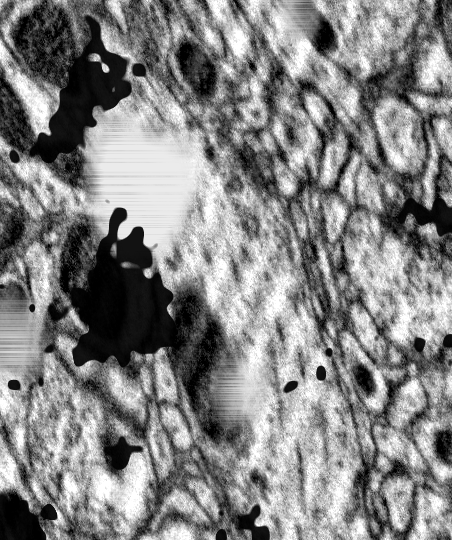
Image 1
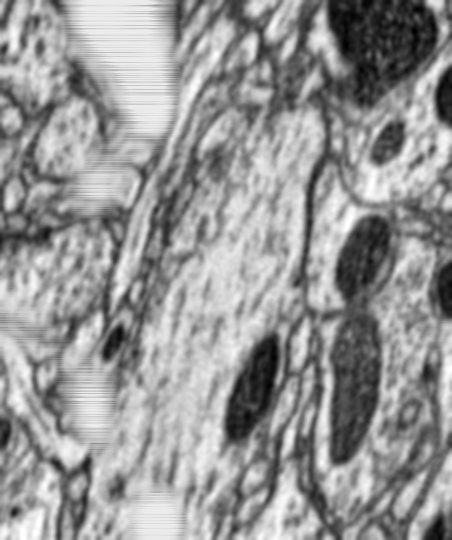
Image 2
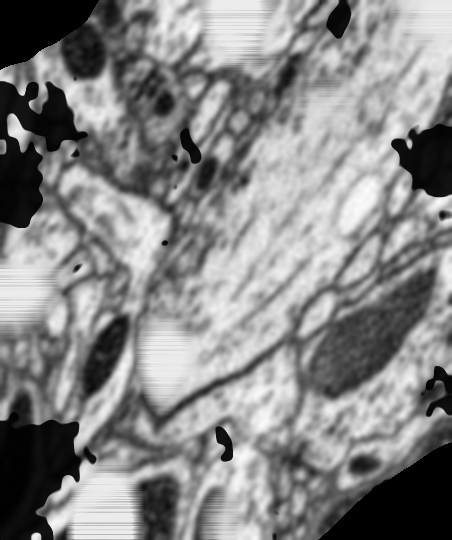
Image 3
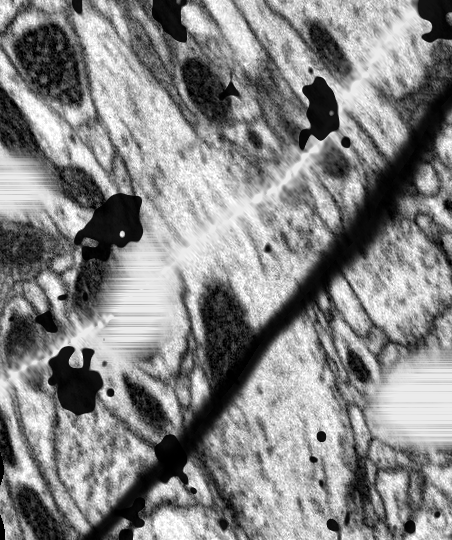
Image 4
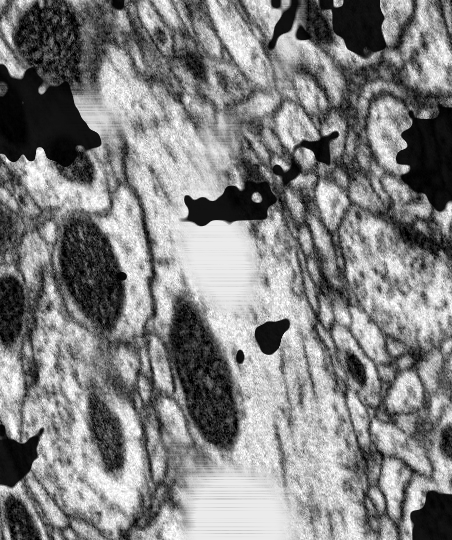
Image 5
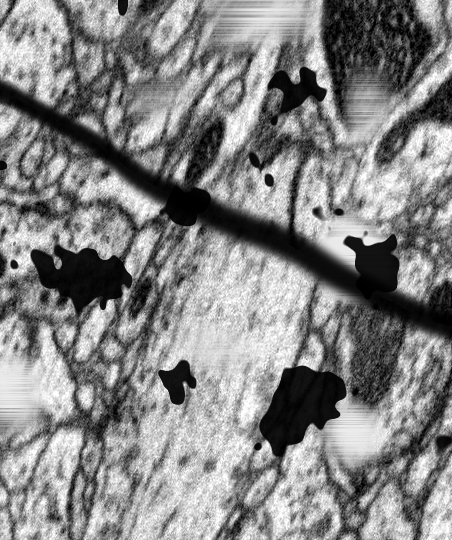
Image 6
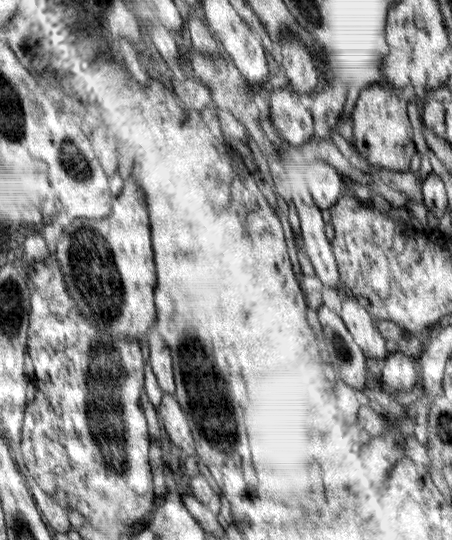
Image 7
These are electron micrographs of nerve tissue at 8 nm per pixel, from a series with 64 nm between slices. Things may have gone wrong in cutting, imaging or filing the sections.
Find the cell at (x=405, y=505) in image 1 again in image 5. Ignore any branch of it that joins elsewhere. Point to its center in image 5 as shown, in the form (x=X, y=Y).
(x=396, y=475)

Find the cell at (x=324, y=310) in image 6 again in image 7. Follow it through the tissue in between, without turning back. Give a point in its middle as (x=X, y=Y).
(x=160, y=362)

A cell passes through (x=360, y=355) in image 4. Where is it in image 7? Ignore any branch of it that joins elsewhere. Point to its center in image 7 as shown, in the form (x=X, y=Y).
(x=350, y=363)

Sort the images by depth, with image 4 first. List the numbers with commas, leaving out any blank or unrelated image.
4, 1, 5, 7, 2, 6, 3

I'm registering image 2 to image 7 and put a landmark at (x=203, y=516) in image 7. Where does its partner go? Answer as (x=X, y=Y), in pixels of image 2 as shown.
(x=254, y=506)

